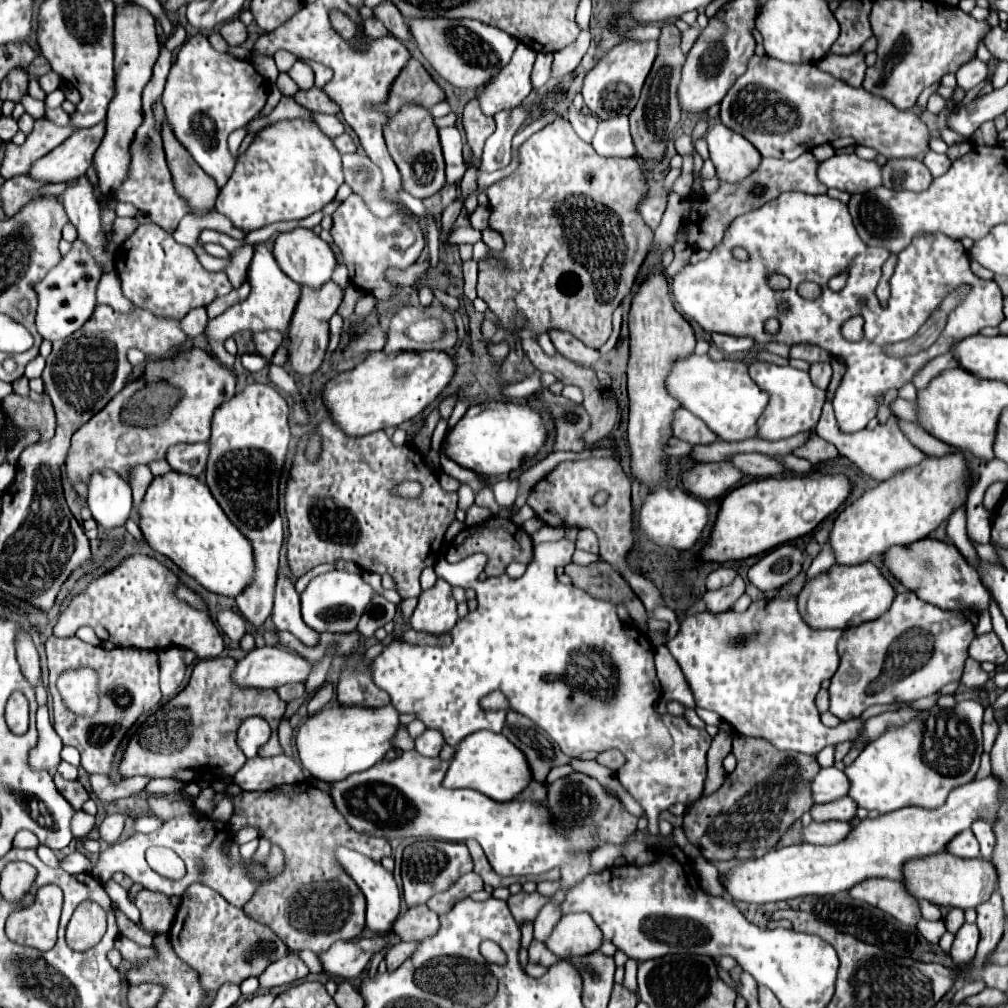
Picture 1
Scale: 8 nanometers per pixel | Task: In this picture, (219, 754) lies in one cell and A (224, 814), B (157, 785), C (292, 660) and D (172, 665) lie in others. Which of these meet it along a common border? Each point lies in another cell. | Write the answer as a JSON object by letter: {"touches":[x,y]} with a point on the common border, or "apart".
{"A":"apart","B":{"touches":[171,778]},"C":{"touches":[247,687]},"D":{"touches":[175,695]}}

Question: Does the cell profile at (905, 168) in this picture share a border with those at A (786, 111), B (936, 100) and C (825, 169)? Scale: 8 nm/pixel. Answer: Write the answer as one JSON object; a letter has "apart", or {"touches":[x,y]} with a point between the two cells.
{"A":{"touches":[904,157]},"B":"apart","C":{"touches":[881,176]}}

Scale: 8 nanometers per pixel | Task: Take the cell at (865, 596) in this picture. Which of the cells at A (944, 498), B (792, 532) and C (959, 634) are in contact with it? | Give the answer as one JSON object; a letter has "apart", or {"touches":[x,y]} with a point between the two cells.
{"A":{"touches":[852,564]},"B":"apart","C":{"touches":[874,618]}}

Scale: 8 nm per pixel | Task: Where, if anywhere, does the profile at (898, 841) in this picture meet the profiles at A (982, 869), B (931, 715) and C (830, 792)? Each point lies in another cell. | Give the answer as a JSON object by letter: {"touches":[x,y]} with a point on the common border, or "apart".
{"A":{"touches":[917,859]},"B":{"touches":[927,807]},"C":"apart"}

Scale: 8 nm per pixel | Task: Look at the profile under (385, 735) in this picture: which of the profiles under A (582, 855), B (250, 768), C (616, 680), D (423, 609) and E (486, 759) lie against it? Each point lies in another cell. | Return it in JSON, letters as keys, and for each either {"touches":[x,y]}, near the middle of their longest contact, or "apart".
{"A":{"touches":[357,772]},"B":{"touches":[300,766]},"C":{"touches":[395,708]},"D":"apart","E":"apart"}

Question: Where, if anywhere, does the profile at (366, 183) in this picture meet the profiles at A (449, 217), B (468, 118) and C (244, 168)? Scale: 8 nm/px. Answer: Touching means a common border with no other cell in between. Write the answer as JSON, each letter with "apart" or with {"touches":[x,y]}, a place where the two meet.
{"A":"apart","B":"apart","C":{"touches":[341,168]}}

